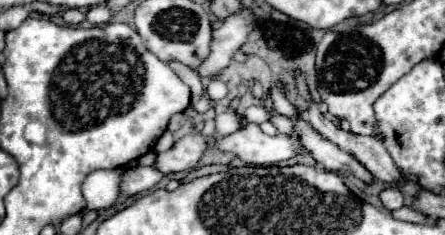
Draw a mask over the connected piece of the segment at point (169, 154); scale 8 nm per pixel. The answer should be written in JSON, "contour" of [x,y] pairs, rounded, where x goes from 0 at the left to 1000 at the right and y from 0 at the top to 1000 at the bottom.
{"contour":[[[418,574],[404,600],[396,600],[387,617],[387,634],[351,660],[346,719],[355,719],[369,745],[427,728],[449,685],[463,617],[467,609],[463,609],[458,574]]]}

